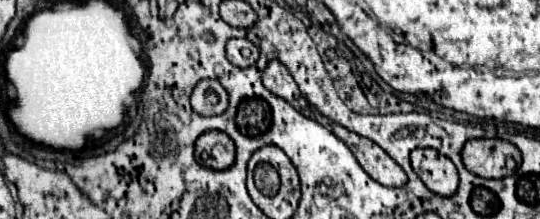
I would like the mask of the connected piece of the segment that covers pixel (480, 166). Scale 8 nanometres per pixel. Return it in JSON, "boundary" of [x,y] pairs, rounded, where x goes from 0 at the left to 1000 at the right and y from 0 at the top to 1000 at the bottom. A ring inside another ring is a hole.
{"boundary":[[[870,635],[856,680],[859,763],[889,808],[933,817],[948,781],[937,772],[937,726],[948,717],[963,735],[963,689],[956,662],[933,635]]]}

